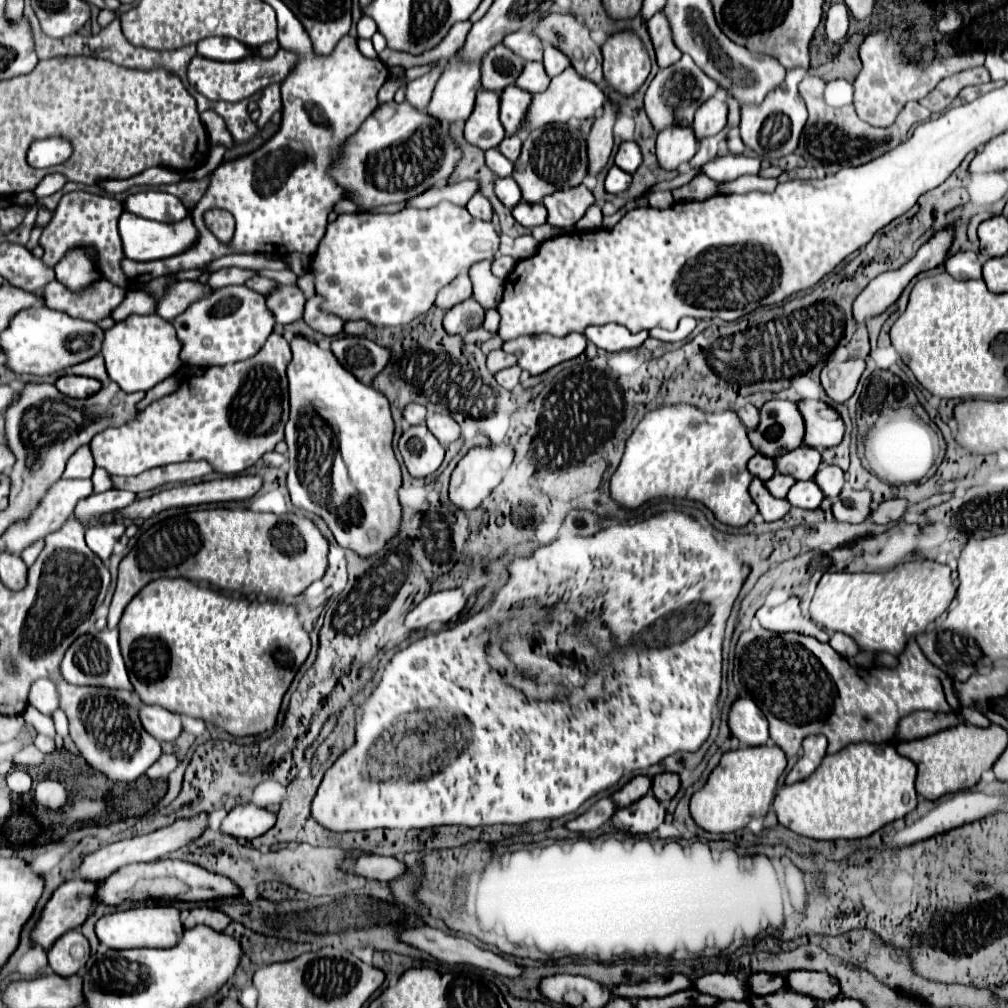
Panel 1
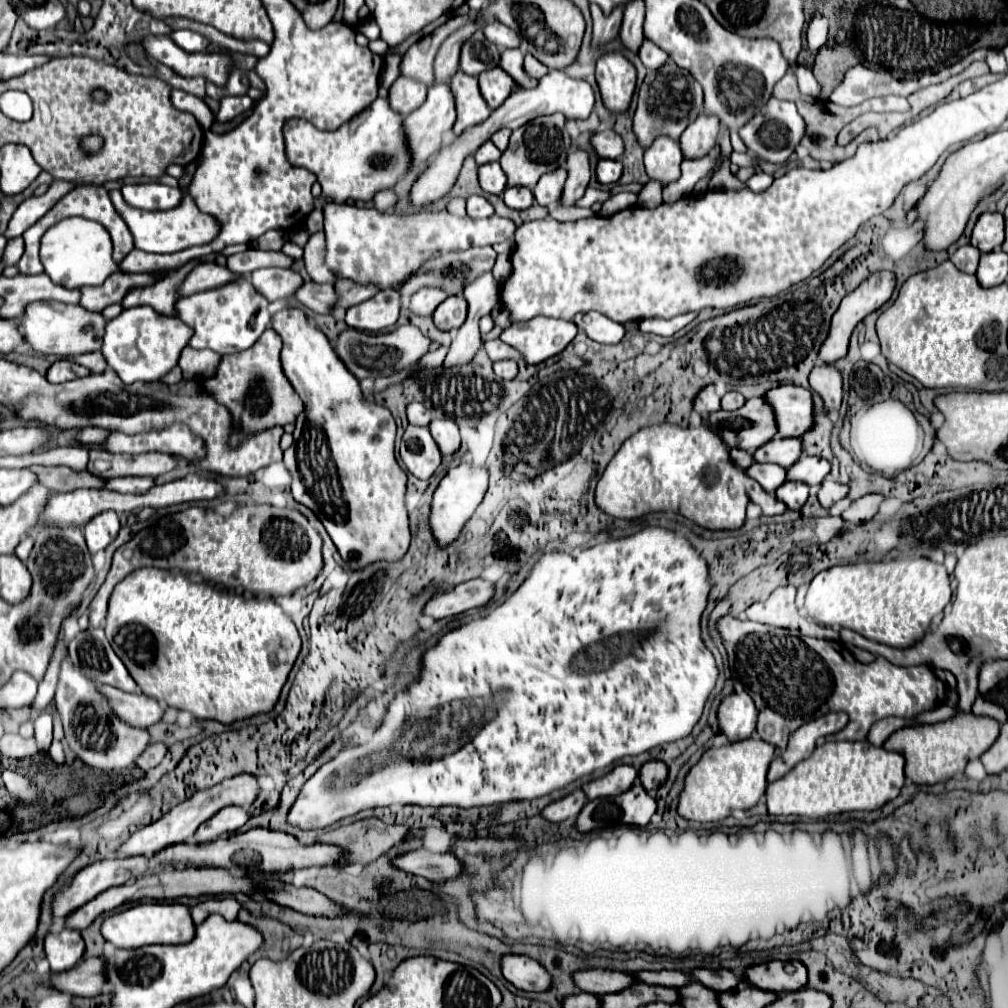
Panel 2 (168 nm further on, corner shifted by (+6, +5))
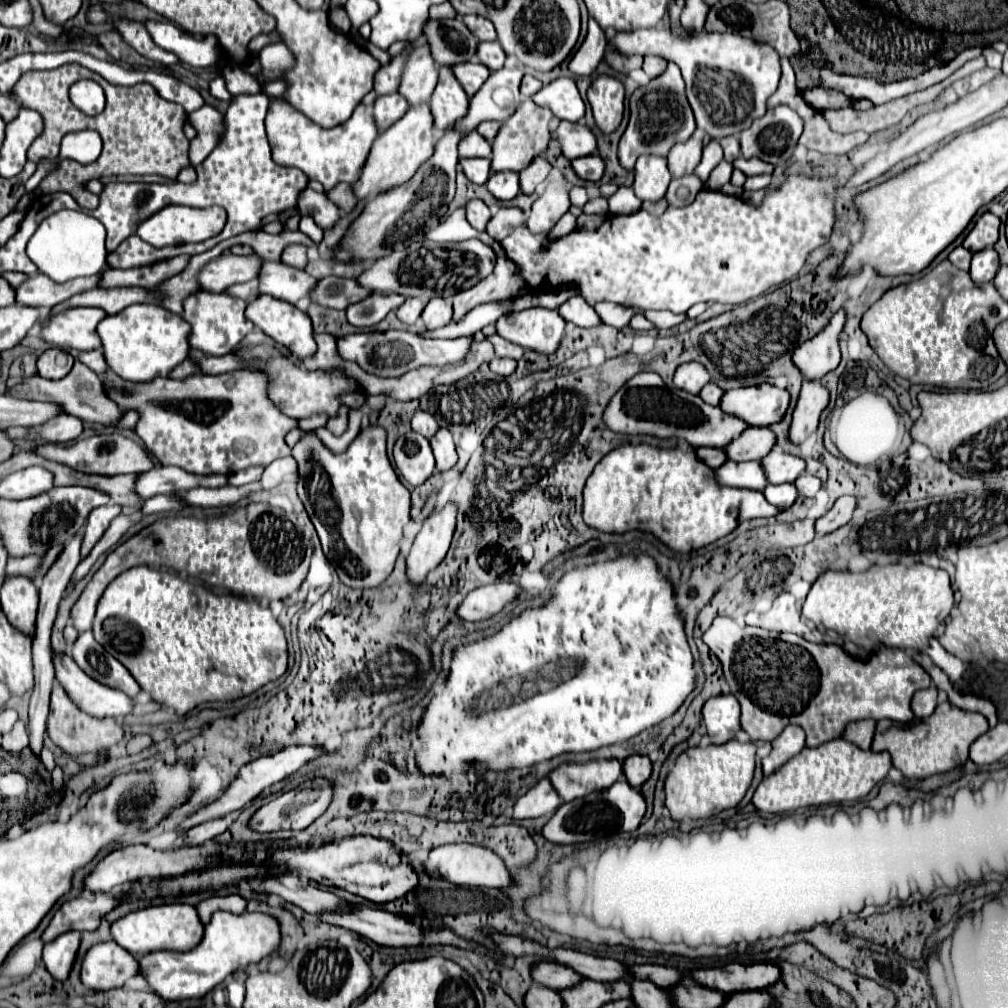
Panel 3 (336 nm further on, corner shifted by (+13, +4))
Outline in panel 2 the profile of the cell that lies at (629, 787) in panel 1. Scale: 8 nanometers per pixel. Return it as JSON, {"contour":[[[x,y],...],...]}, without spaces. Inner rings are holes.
{"contour":[[[617,765],[611,773],[607,773],[601,779],[589,781],[587,785],[583,785],[583,791],[589,799],[599,799],[599,797],[613,797],[613,795],[621,795],[627,789],[633,787],[635,779],[637,779],[637,769],[631,765]]]}

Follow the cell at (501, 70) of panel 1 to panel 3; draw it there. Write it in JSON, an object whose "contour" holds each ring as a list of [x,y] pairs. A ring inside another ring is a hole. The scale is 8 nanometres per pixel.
{"contour":[[[428,18],[424,24],[424,36],[430,44],[430,54],[436,64],[452,66],[458,62],[476,62],[478,42],[468,32],[466,24],[458,18]]]}

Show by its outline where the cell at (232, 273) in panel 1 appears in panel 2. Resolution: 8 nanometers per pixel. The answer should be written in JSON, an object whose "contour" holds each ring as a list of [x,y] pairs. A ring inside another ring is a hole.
{"contour":[[[247,249],[243,253],[227,257],[227,269],[237,275],[249,275],[261,267],[289,267],[293,261],[279,251]]]}

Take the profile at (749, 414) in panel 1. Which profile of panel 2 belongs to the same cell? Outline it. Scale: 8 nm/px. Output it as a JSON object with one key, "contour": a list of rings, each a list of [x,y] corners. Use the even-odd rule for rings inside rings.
{"contour":[[[735,391],[725,393],[725,397],[721,399],[721,407],[723,407],[725,411],[737,411],[737,409],[741,409],[743,405],[745,405],[745,397],[743,397],[741,393],[735,393]]]}

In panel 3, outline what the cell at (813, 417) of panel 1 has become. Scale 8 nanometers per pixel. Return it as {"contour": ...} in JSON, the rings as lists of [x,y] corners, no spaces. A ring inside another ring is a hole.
{"contour":[[[772,384],[726,390],[720,410],[744,420],[748,426],[768,426],[780,422],[790,402],[790,394]]]}

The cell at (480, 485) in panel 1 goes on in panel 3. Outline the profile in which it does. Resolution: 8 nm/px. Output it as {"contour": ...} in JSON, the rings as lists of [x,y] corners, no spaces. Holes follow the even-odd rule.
{"contour":[[[446,504],[438,514],[432,514],[424,524],[422,524],[422,530],[418,532],[412,548],[410,548],[410,554],[406,556],[406,576],[408,576],[408,582],[410,584],[422,584],[428,576],[430,570],[434,570],[446,556],[448,548],[450,548],[450,540],[452,540],[452,534],[454,534],[454,528],[456,528],[456,508],[454,504]]]}

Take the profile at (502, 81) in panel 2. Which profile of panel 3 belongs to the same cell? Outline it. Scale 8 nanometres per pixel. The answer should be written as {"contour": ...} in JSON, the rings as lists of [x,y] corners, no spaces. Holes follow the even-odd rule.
{"contour":[[[464,62],[464,64],[454,64],[450,68],[468,96],[474,96],[474,92],[478,92],[478,88],[482,88],[482,84],[490,76],[490,70],[480,62]]]}

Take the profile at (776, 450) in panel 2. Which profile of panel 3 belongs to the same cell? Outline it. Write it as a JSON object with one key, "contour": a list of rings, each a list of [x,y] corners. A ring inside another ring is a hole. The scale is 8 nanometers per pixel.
{"contour":[[[748,426],[742,436],[734,438],[726,448],[726,458],[734,462],[746,460],[760,460],[766,452],[772,450],[776,438],[774,432],[766,426]]]}

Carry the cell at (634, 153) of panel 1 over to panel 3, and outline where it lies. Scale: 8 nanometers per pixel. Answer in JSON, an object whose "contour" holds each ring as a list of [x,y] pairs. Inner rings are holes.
{"contour":[[[562,120],[552,136],[560,142],[562,154],[568,160],[588,156],[596,150],[596,138],[584,122],[566,122],[566,120]]]}

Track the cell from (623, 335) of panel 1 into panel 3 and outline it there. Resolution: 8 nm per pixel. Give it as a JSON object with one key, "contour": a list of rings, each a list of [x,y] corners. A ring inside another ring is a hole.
{"contour":[[[582,296],[568,298],[558,308],[558,312],[562,314],[562,318],[566,322],[574,322],[576,326],[582,326],[582,328],[592,328],[592,326],[600,324],[600,316],[594,312],[594,308]]]}

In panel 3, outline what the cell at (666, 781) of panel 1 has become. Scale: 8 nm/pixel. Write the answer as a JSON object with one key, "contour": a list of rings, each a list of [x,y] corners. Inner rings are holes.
{"contour":[[[632,754],[632,756],[628,756],[628,758],[622,762],[622,772],[624,772],[628,784],[638,790],[638,788],[650,778],[652,762],[650,762],[648,756]]]}

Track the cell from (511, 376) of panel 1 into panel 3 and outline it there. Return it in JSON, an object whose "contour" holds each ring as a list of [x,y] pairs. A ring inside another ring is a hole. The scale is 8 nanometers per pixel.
{"contour":[[[494,358],[494,360],[490,360],[490,370],[500,376],[510,376],[516,370],[516,364],[518,362],[512,358]]]}

